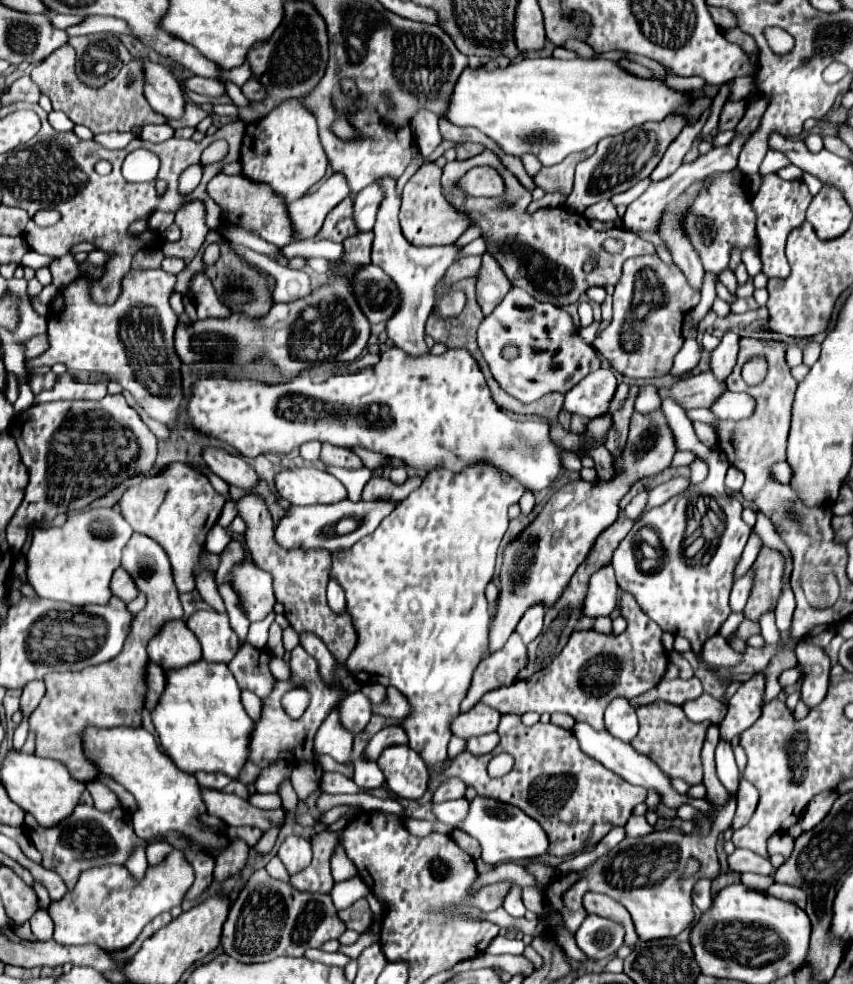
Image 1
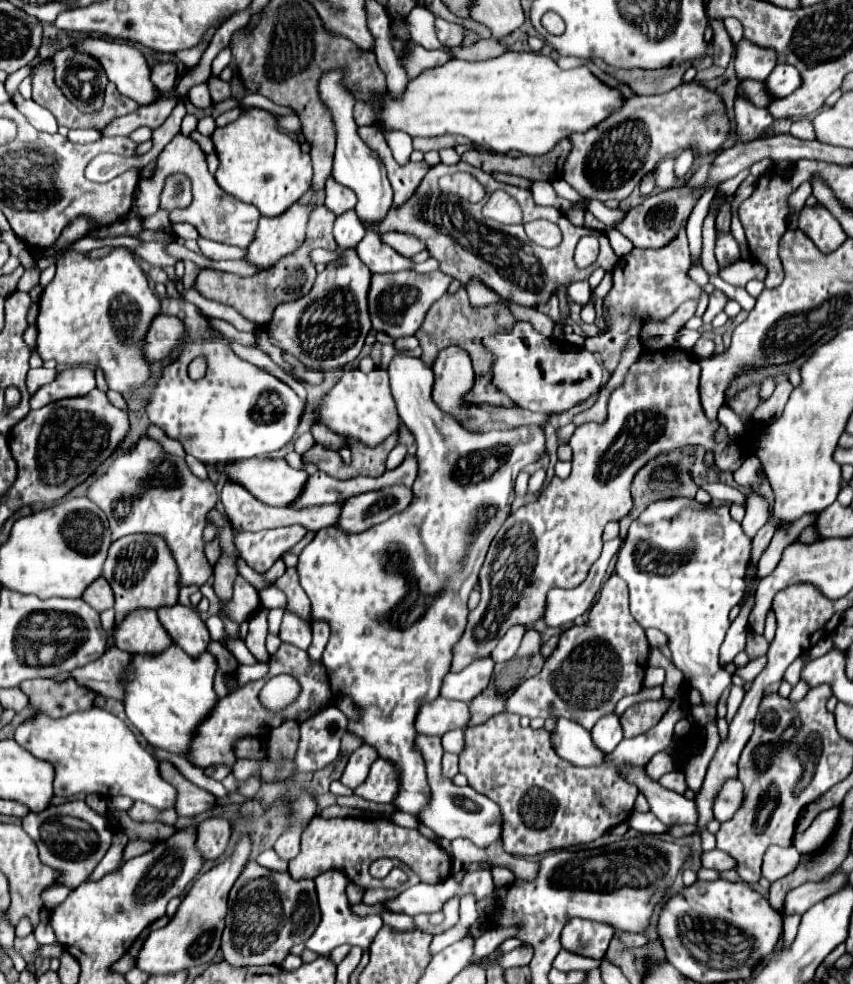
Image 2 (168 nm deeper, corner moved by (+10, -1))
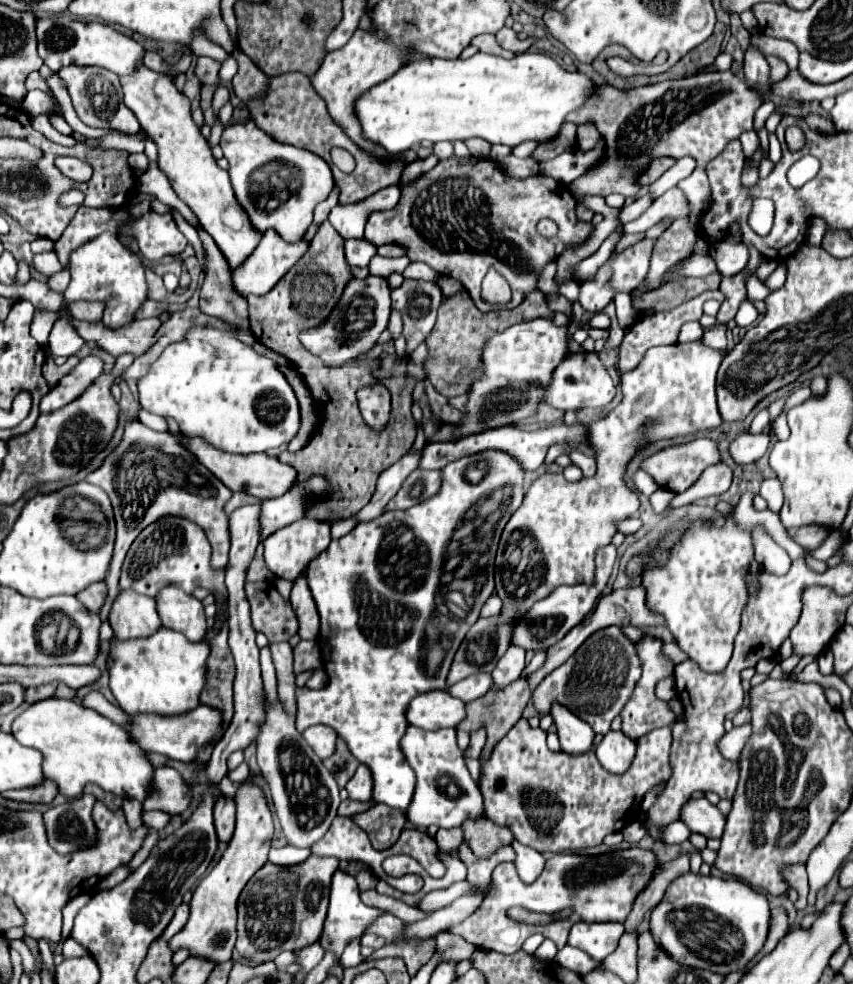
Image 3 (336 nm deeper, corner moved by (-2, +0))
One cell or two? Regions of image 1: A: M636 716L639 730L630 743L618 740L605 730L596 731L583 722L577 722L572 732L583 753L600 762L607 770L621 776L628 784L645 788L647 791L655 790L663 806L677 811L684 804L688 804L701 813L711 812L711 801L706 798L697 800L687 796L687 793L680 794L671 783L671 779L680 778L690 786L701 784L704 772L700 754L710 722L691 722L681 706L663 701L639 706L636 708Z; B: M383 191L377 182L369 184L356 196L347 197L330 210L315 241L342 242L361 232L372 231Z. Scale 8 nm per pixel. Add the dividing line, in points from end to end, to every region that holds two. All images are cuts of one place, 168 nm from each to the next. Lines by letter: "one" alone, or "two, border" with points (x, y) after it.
A: two, border (630, 743), (635, 750), (652, 759), (672, 778)
B: two, border (353, 198), (352, 220), (358, 232)

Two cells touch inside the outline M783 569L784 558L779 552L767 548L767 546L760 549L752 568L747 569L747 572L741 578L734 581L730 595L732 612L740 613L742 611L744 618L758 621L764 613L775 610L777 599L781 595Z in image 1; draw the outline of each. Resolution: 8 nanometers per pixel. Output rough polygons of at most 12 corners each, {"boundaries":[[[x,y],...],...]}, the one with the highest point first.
{"boundaries":[[[764,546],[752,565],[744,618],[775,610],[784,558]],[[753,569],[734,581],[732,612],[745,609],[753,585]]]}

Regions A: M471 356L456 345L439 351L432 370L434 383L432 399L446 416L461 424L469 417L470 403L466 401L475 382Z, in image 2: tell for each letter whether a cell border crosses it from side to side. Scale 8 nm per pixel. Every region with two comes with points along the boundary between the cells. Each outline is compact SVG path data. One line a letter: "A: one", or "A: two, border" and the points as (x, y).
A: one

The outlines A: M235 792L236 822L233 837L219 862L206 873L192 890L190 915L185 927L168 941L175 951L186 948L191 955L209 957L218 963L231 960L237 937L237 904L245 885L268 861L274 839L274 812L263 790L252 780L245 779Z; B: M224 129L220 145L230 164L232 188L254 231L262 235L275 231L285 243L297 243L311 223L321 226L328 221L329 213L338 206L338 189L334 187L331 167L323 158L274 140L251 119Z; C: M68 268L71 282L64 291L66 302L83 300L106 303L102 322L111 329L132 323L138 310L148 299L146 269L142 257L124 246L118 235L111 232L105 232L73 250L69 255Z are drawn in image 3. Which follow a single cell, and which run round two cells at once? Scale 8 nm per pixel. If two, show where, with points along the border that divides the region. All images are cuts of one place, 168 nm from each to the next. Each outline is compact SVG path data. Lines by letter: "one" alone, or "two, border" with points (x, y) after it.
A: one
B: two, border (334, 187), (314, 208), (313, 222)
C: one

